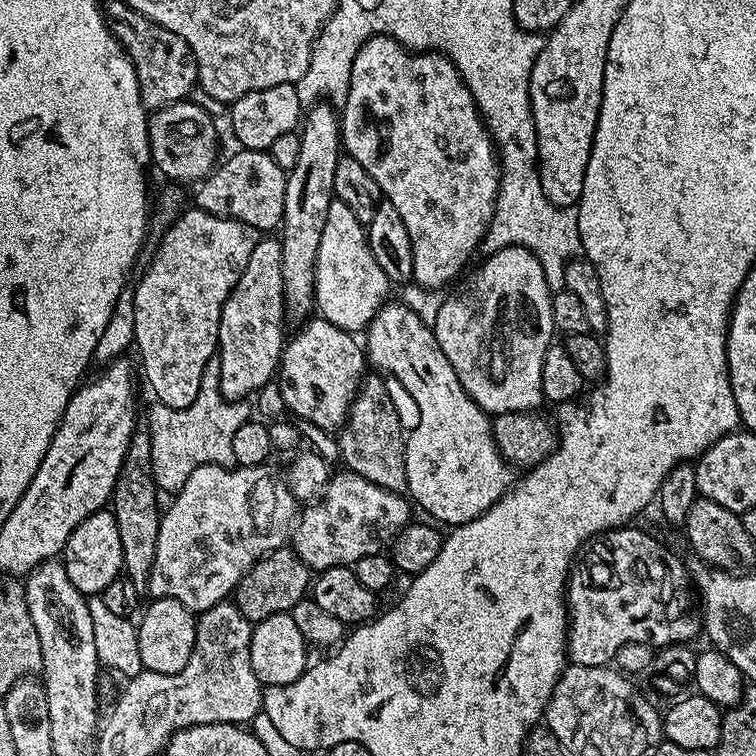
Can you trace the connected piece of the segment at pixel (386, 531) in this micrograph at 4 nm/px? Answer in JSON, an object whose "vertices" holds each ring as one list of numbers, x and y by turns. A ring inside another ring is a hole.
{"vertices":[[340,470,337,476,335,473,323,496,305,508,290,533,290,547,316,574,328,568,354,566,358,558,381,554,413,519,407,495,374,486,374,482,347,470]]}

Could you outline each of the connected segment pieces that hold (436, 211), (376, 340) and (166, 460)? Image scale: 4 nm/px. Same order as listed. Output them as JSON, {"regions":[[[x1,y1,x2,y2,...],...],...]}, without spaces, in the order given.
{"regions":[[[372,36,352,63,340,135,343,151,362,162,362,170,374,178,383,199,389,200,406,222,414,258,412,280,427,290,440,290,443,284,455,281,465,271,464,263,481,247,500,189,496,146,459,70,438,52,417,52,389,36]],[[387,302,382,305,376,317,369,322,366,336,367,363,371,367,373,364,377,373,387,374,389,377,392,375,404,387,405,394,412,399,412,404,420,415,404,442,407,495,417,509,420,507,422,511,429,512,433,516,429,517,441,525,455,526,478,518,486,510,490,510,490,506,494,506,494,502,498,502,498,498,502,498,514,483,513,469,502,458,494,442,489,413,483,412,478,402,474,402,470,394,466,394,462,382,458,382,458,374,454,374,450,358,446,358,446,354,442,354,442,346,438,346,435,331,404,303]],[[205,374,198,398,185,408,171,408,159,402,146,413,150,442,152,443,152,476,161,493,175,494,186,486,186,478,198,470,198,466,217,464,223,468,236,464,234,458,234,434,238,426,250,419,248,404,227,400,220,389,220,377]]]}

